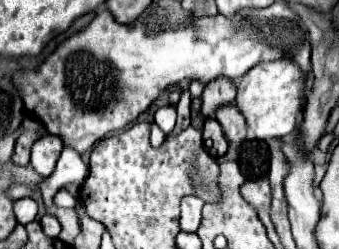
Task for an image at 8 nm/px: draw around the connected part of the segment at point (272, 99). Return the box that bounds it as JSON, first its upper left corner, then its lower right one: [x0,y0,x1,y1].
[236,58,308,138]

